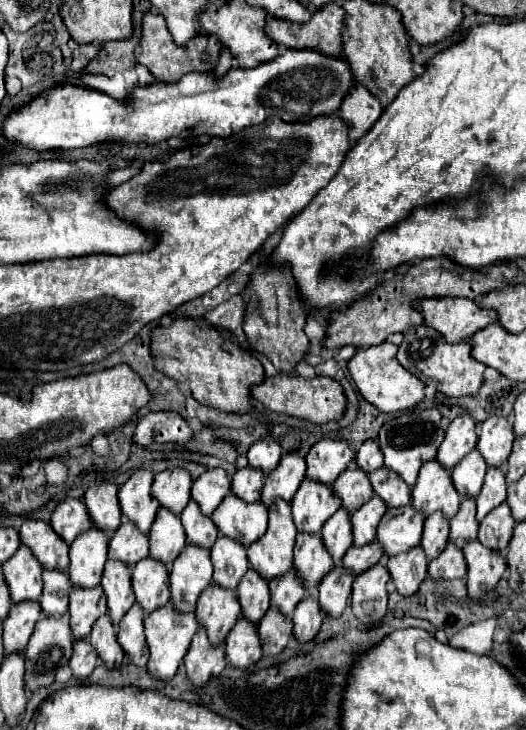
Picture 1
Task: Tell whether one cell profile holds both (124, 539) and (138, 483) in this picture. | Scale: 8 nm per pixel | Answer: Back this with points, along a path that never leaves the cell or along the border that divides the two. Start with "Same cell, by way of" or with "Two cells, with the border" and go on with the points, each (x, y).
Two cells, with the border (123, 520), (129, 521), (132, 525), (134, 525), (136, 529), (138, 529), (140, 533), (148, 534)

